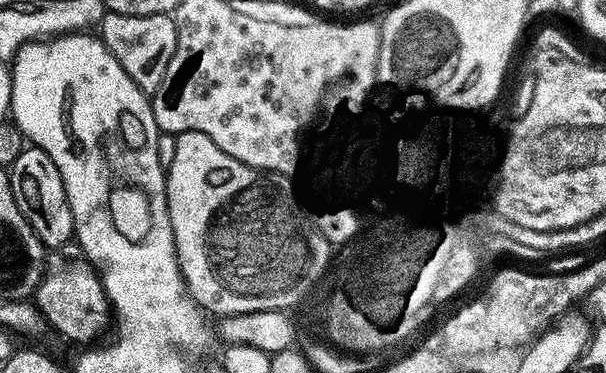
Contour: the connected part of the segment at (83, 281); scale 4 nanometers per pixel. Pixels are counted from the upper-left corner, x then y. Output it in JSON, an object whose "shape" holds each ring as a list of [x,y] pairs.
{"shape":[[[69,243],[63,245],[62,247],[51,250],[51,252],[45,256],[43,270],[39,274],[38,280],[34,285],[34,304],[36,308],[39,309],[41,318],[43,318],[45,322],[48,320],[48,325],[50,328],[57,329],[57,331],[60,332],[62,336],[69,337],[69,339],[72,341],[90,340],[91,337],[94,336],[95,333],[98,332],[99,329],[107,323],[108,319],[110,321],[110,302],[108,300],[108,296],[104,294],[104,284],[100,282],[100,274],[97,273],[94,266],[89,263],[88,256],[82,251],[82,247],[79,245],[79,243]]]}

